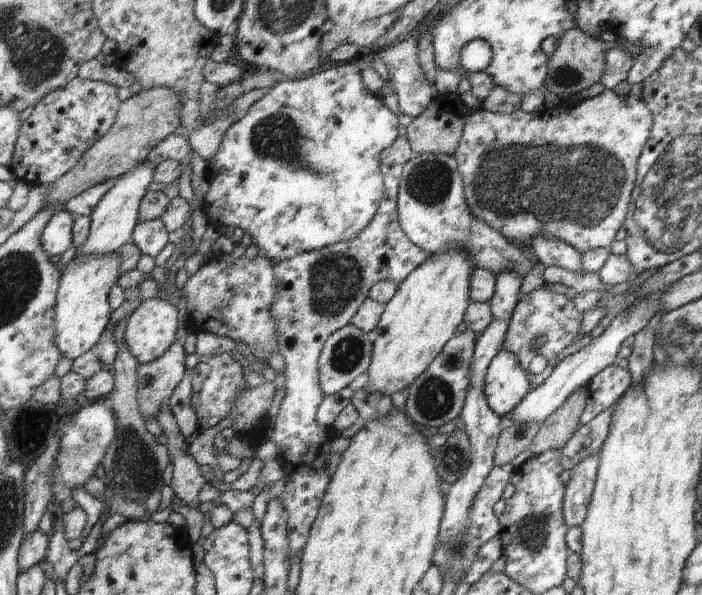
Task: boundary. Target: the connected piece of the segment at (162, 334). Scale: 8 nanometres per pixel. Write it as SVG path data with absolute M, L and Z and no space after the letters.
M165 298L159 300L145 300L141 308L127 320L125 330L125 344L129 346L131 354L143 364L151 364L155 360L161 360L175 342L183 340L183 332L179 330L179 310L169 304Z

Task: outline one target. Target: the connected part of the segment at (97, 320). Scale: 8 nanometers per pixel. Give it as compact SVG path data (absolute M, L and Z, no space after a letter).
M117 252L107 256L79 256L69 262L67 270L63 270L55 332L59 350L65 358L71 358L75 362L77 358L83 358L85 354L97 350L97 344L111 326L111 316L115 312L115 308L111 306L111 290L121 280L121 268L123 256Z

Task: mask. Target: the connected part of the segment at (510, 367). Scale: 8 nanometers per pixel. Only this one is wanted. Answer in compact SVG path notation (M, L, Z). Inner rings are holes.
M499 350L487 366L487 406L493 414L507 416L519 406L519 402L529 394L531 384L515 354Z

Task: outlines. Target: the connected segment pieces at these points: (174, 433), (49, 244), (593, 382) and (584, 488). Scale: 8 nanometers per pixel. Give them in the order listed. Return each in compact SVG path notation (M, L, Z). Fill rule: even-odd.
M163 406L161 414L159 414L159 426L163 428L163 432L167 434L169 442L169 456L173 458L173 480L171 480L171 490L175 492L175 496L185 504L197 504L199 492L203 488L205 476L199 470L199 464L187 454L189 444L181 432L179 420L175 416L175 412L171 410L171 406Z
M61 210L55 214L55 218L47 224L47 230L43 232L43 248L49 256L61 256L71 246L75 246L75 216L67 210Z
M609 364L609 366L605 366L605 370L595 374L595 378L591 378L587 382L589 398L585 402L583 414L579 416L577 428L587 424L589 420L593 420L599 412L607 410L615 400L619 400L627 392L629 386L631 386L629 370L619 368L617 364Z
M599 454L579 462L573 468L571 478L565 484L565 496L563 496L563 520L567 528L579 528L587 516L587 508L597 480L597 468L599 468Z

